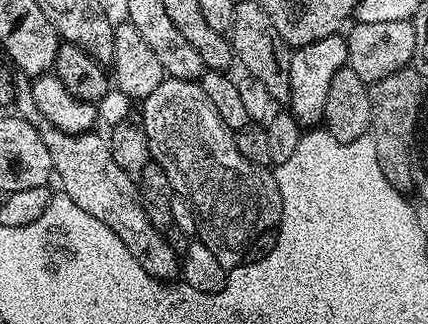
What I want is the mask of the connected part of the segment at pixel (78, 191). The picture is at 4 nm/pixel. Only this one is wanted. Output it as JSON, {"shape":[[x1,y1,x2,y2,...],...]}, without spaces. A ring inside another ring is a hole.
{"shape":[[16,73,17,114,29,124,33,124,41,140,45,140,45,148,49,148,51,153,51,169,57,182,59,178,60,184,63,185,62,193,65,197,73,200,77,208,89,212,89,216,102,218,103,223,121,240,121,244,125,244,125,248,133,252,137,264,141,264,141,268,145,268,149,276,160,280,178,279,181,274,180,255,175,254,173,248,169,248,164,231,158,230,149,220,149,216,145,216,145,208,139,195,136,179,124,172,117,165,117,160,113,160,113,152,108,139,99,132,85,134,61,132,61,128,49,124,49,120,45,120,37,104,33,104,31,84,32,79,28,75]]}

